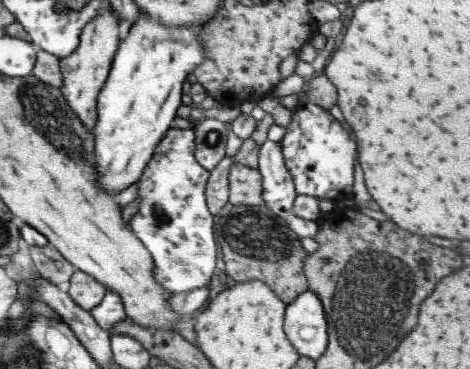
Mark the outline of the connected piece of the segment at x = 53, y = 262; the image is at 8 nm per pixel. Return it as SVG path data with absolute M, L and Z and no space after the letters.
M52 245L44 247L29 246L30 255L38 273L44 279L67 291L71 275L77 269Z

